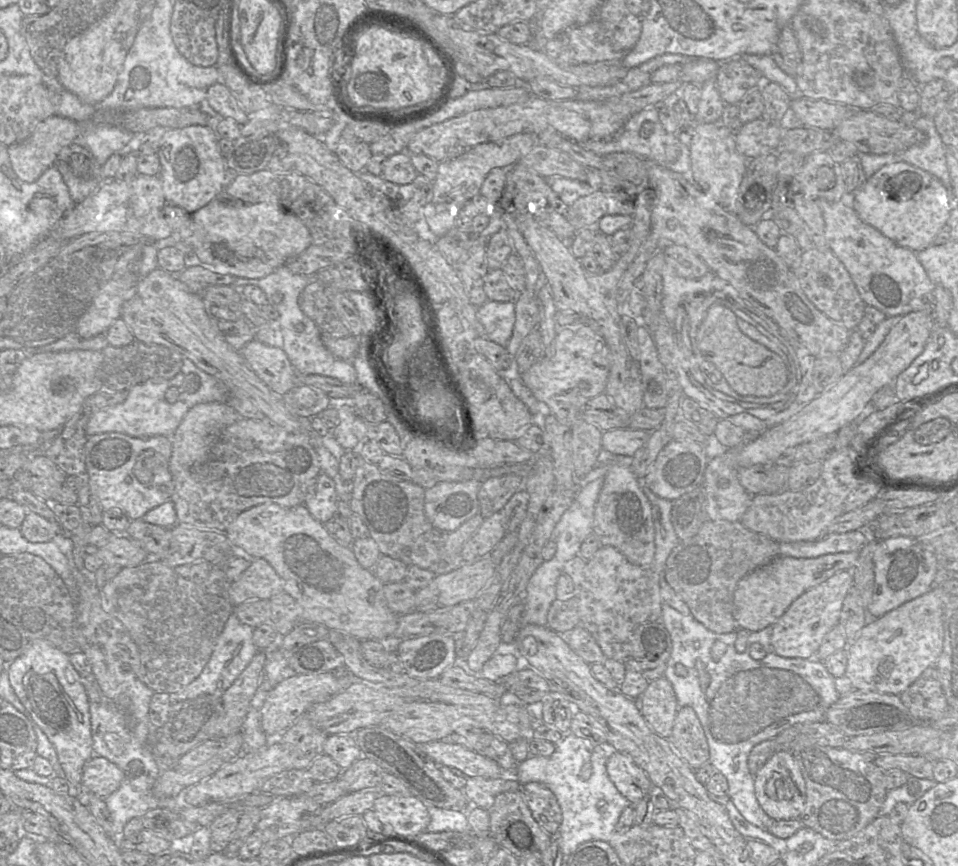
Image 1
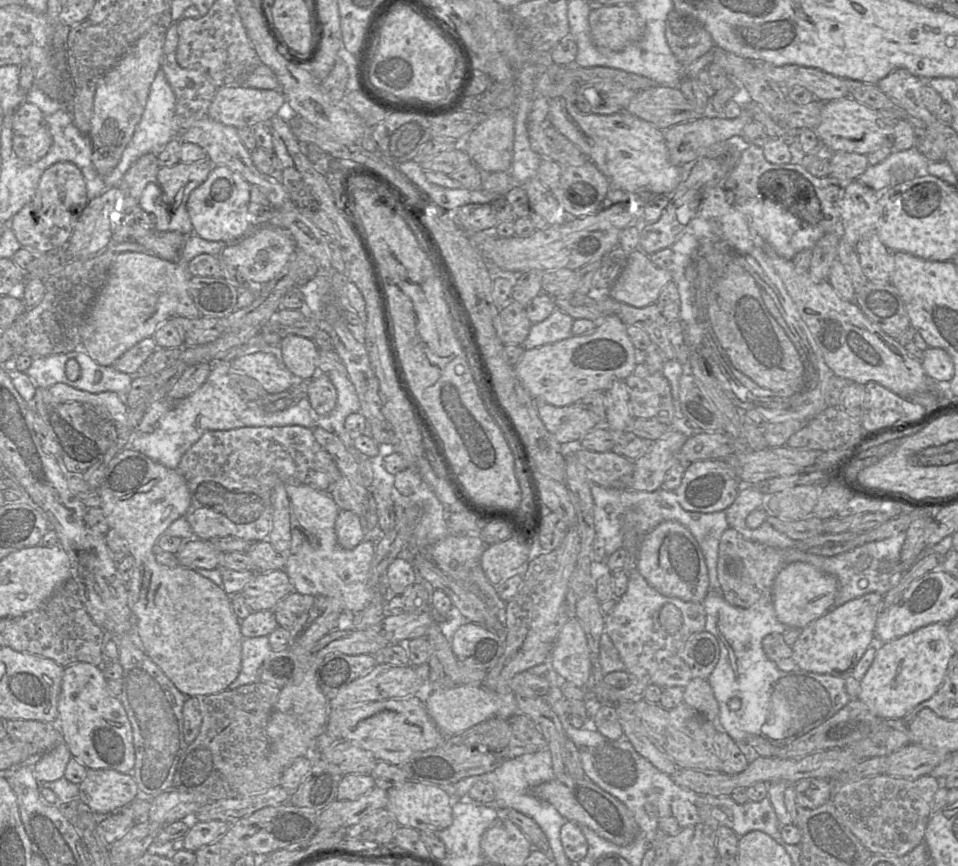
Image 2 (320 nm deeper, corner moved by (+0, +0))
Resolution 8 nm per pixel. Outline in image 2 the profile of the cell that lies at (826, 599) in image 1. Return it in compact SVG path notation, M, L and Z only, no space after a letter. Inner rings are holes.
M876 592L867 593L831 608L802 628L791 647L798 668L817 674L841 677L844 680L850 677L857 663L870 647L874 638L875 624L883 611L882 595Z

